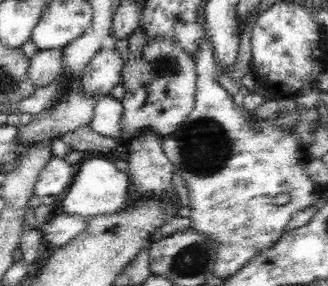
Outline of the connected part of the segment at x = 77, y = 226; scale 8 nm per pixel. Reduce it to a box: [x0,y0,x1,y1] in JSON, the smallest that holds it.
[37,210,89,248]

